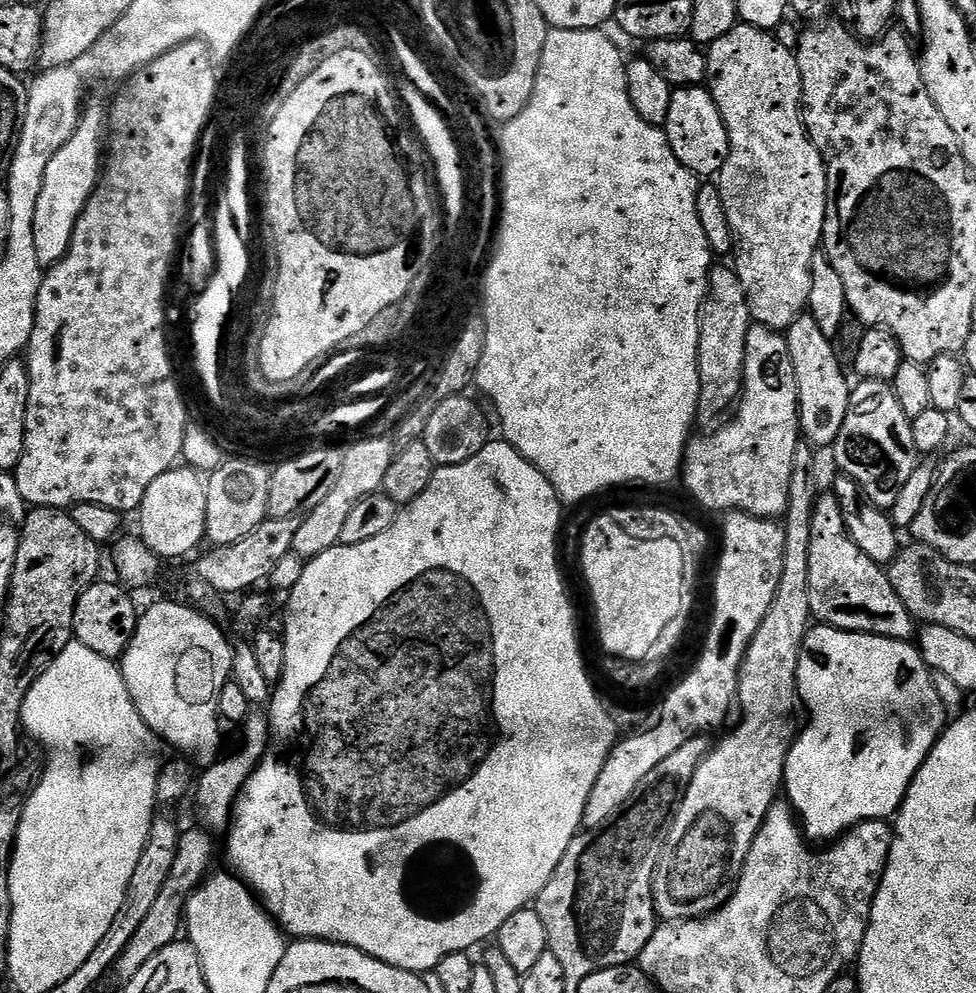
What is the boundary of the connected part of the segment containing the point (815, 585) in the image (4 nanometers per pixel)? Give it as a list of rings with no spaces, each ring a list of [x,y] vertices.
[[[831,494],[817,495],[814,514],[810,522],[810,586],[808,593],[812,615],[821,625],[841,628],[843,632],[868,632],[871,636],[885,636],[891,640],[908,642],[913,639],[913,617],[908,615],[902,598],[894,594],[894,586],[890,586],[887,571],[870,558],[866,558],[862,550],[858,550],[858,546],[852,541],[846,530],[846,522],[842,522],[842,510],[838,506],[838,498]]]

